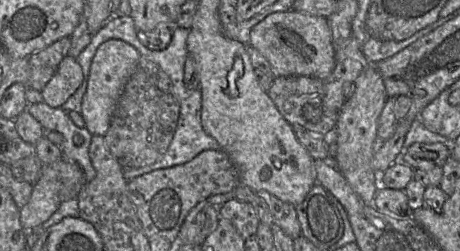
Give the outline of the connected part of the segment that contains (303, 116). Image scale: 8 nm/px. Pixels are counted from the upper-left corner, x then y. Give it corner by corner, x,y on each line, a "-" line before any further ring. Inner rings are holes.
277,76
267,92
289,124
301,125
313,135
320,137
330,137
334,132
339,112
325,107
325,83
321,79
309,76

